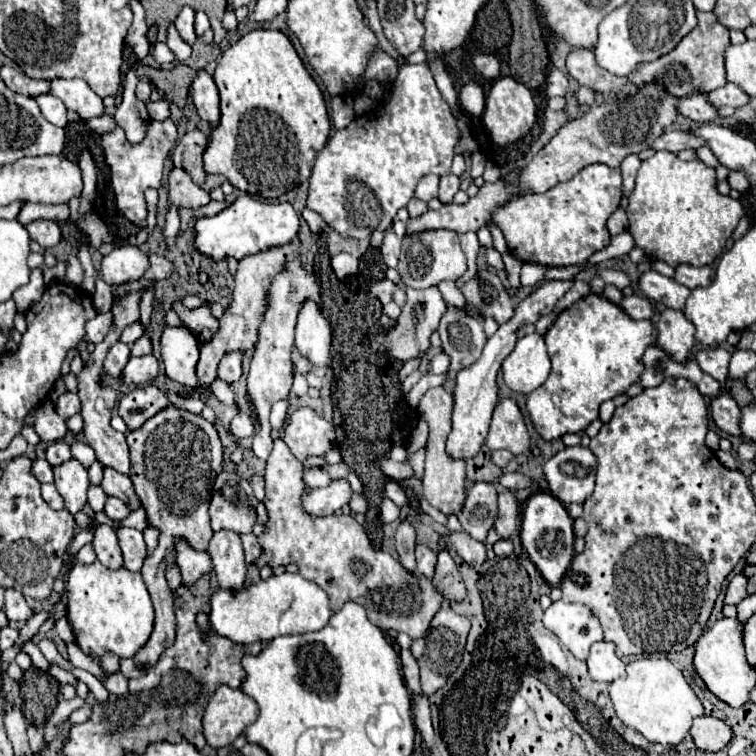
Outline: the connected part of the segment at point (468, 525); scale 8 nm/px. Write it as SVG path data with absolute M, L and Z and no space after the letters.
M473 483L467 489L467 499L463 509L457 513L463 531L473 539L485 541L487 531L497 519L497 489L491 483Z

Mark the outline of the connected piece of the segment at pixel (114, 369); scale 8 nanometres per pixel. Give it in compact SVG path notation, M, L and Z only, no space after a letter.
M119 341L119 343L115 343L115 345L109 349L109 353L107 353L107 357L105 357L105 371L107 371L109 375L113 375L113 377L119 379L121 369L125 367L127 361L129 361L129 345L123 343L123 341Z

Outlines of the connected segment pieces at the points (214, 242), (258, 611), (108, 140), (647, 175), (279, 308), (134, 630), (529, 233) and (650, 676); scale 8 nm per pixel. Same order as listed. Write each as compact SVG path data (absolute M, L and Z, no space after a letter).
M243 195L237 197L227 209L223 209L215 217L199 219L195 223L195 231L197 231L195 239L197 251L213 259L221 257L243 259L261 249L293 241L299 233L299 213L293 209L291 203L267 203L257 195Z
M299 573L273 575L267 581L247 585L241 591L219 589L211 595L209 623L213 629L235 643L271 641L279 635L319 631L331 619L331 607L327 593L313 581L307 581Z
M171 119L151 121L149 123L149 133L147 133L145 141L141 141L141 145L129 145L125 141L125 135L123 135L121 127L103 135L103 151L105 151L105 161L111 169L111 185L113 185L113 191L115 191L117 207L137 227L147 225L145 191L149 187L161 187L163 165L165 165L165 159L167 159L171 147L175 145L175 141L177 141L177 127Z
M657 151L655 155L643 161L637 175L633 197L629 197L629 207L627 207L629 233L633 235L635 243L645 251L649 259L661 259L671 267L679 267L679 265L701 267L715 263L723 255L725 243L735 231L741 215L743 215L741 203L717 191L717 177L713 167L705 165L699 159L681 161L675 153L669 151Z
M295 261L295 263L289 263L285 267L285 271L279 273L273 279L269 295L271 295L269 309L267 309L263 325L259 329L259 341L257 341L255 355L253 355L253 361L251 361L251 371L249 371L249 377L247 377L249 399L253 401L253 405L259 413L261 427L267 427L267 423L269 423L271 405L285 399L291 391L291 385L293 385L291 353L293 353L297 313L299 313L301 301L305 301L305 297L313 297L313 301L319 301L321 285L317 283L317 277L301 265L301 261Z
M99 561L91 565L77 563L67 579L67 621L73 629L75 643L79 649L101 661L105 653L113 653L119 659L135 657L151 635L153 605L139 571L129 569L107 569Z
M593 163L593 165L587 165L583 167L571 181L565 181L565 183L559 183L551 189L547 189L545 193L517 193L513 195L505 205L499 205L497 211L493 213L493 221L503 229L503 235L505 235L505 243L509 247L509 253L519 259L521 263L539 263L539 265L545 265L545 267L569 267L569 265L583 265L587 263L587 259L595 253L595 251L601 251L607 243L609 243L609 231L607 231L607 217L619 207L619 201L621 201L621 173L619 169L613 169L609 165L603 165L603 163Z
M643 657L627 665L627 675L609 685L609 695L617 717L635 727L651 743L679 745L691 731L693 719L703 715L703 705L689 687L681 669L665 657Z

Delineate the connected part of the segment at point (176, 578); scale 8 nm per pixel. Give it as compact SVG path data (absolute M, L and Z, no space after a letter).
M171 563L167 565L167 571L165 571L165 577L167 577L167 583L171 589L177 589L181 585L181 571L177 567L177 563Z

